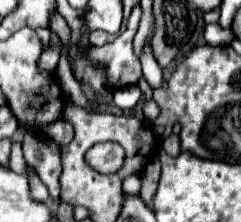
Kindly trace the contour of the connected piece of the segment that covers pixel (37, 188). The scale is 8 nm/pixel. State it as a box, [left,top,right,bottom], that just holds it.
[26,165,50,201]

